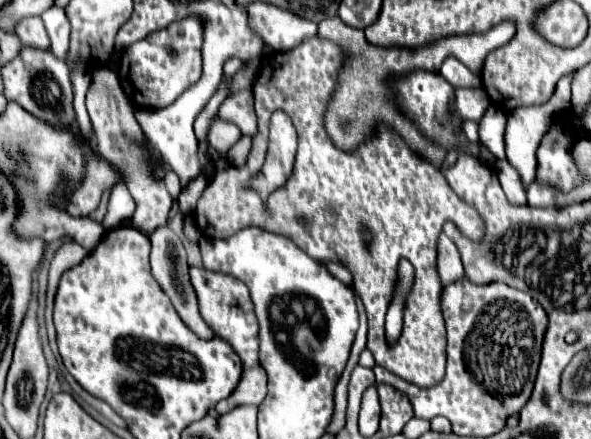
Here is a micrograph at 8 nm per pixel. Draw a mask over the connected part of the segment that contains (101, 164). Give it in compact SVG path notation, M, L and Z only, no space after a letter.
M89 153L85 181L71 195L69 205L67 205L69 215L73 215L73 217L87 217L99 205L103 189L111 189L115 185L115 181L119 181L119 175L113 171L113 167L105 159L93 157Z

